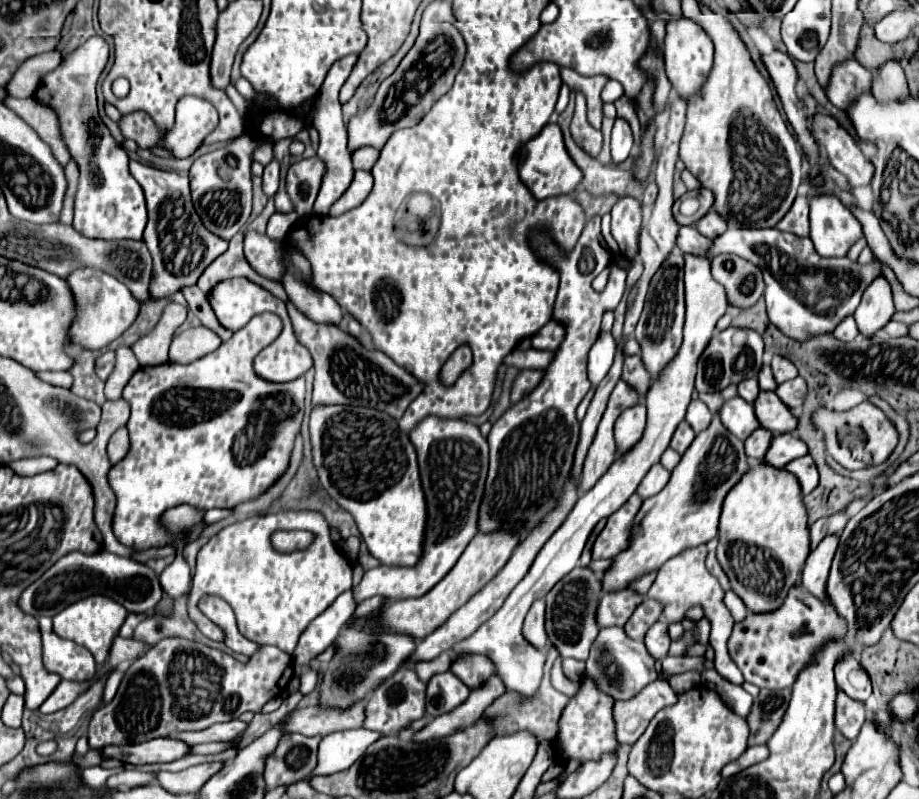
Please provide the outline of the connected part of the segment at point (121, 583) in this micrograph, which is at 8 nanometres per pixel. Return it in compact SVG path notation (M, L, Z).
M72 551L58 559L38 581L34 581L22 593L20 609L34 617L54 617L74 601L86 599L90 595L106 595L118 601L130 613L146 613L158 605L162 597L162 587L158 583L158 575L150 567L134 559L118 557L106 551L98 551L92 555Z

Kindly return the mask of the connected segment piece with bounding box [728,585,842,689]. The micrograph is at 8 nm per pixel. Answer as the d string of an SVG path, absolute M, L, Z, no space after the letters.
M796 585L790 589L782 609L764 615L748 613L746 621L736 623L728 641L728 653L748 683L766 689L784 689L792 687L796 675L818 649L818 643L840 635L842 617L838 617L838 613L834 615L830 605L822 603L814 595L804 595Z

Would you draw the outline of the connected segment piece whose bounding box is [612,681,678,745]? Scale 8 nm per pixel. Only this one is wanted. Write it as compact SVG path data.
M654 681L646 685L638 695L630 701L614 701L612 713L616 723L616 741L634 745L640 735L646 731L652 717L668 707L674 705L678 695L666 681Z

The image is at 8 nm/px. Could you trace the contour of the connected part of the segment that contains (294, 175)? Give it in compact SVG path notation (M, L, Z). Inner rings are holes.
M320 157L302 159L290 167L286 189L300 217L312 213L312 205L316 201L324 173L326 173L326 163Z

